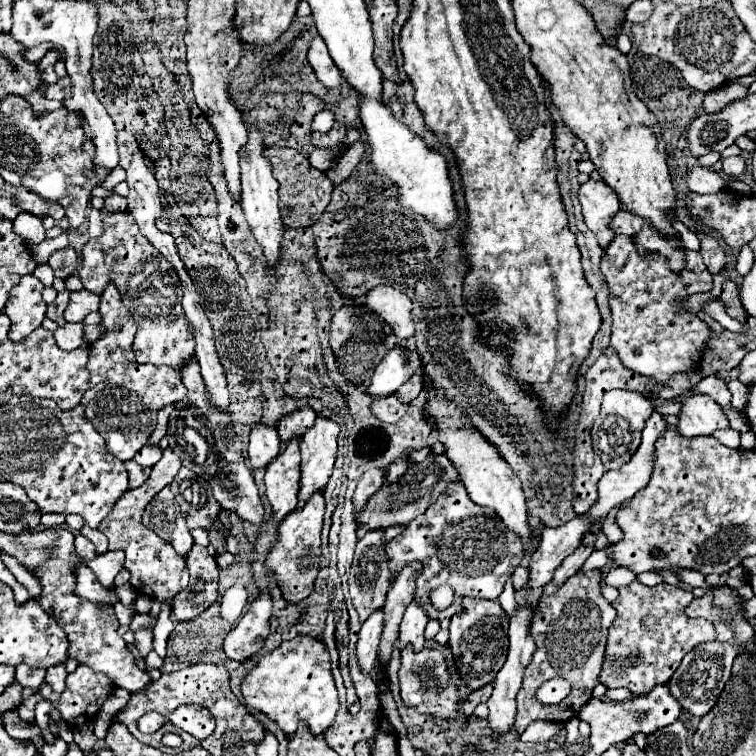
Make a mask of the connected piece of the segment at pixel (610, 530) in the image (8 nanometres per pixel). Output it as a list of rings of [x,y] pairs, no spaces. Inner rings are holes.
[[[615,506],[613,511],[607,513],[607,517],[605,517],[605,521],[603,521],[603,533],[607,535],[609,543],[617,543],[617,541],[621,539],[621,527],[619,527],[617,521],[615,521],[618,510],[618,506]]]

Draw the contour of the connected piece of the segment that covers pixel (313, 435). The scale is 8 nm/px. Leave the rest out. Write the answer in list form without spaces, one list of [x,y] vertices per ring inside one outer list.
[[[317,415],[315,425],[303,433],[299,507],[305,505],[305,501],[315,491],[321,491],[329,481],[337,455],[337,435],[339,435],[339,425],[325,415]]]

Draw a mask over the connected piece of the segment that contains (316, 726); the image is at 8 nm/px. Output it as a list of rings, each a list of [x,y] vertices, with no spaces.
[[[299,635],[291,641],[283,641],[277,649],[267,653],[243,679],[241,693],[247,705],[269,715],[285,733],[295,733],[299,721],[305,721],[311,733],[321,735],[339,711],[329,651],[323,641],[311,635]]]

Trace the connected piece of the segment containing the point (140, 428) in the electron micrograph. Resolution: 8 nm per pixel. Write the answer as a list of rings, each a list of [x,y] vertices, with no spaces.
[[[107,285],[103,291],[99,313],[103,315],[101,323],[107,333],[89,347],[87,367],[91,367],[91,387],[83,395],[81,405],[85,407],[85,417],[105,439],[107,451],[117,459],[127,461],[133,459],[143,445],[147,445],[149,435],[155,429],[157,411],[167,403],[181,401],[187,389],[181,381],[179,369],[169,365],[141,365],[131,359],[131,345],[137,325],[113,285]]]

